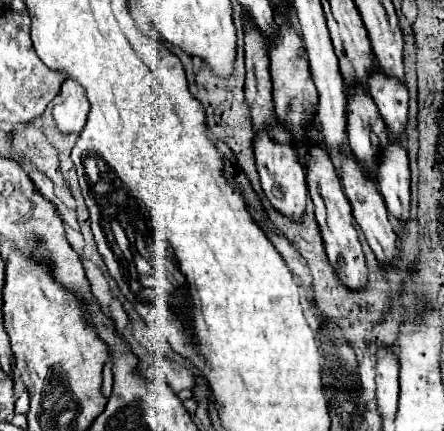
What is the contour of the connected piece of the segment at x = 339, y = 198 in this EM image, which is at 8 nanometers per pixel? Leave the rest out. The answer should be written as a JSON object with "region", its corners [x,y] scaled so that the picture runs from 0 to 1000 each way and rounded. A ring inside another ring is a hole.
{"region":[[[707,339],[698,348],[698,367],[694,367],[694,445],[698,459],[707,469],[707,497],[712,497],[712,515],[721,524],[721,543],[730,557],[730,575],[734,575],[734,594],[743,603],[748,617],[757,617],[757,599],[761,589],[770,589],[775,608],[779,608],[779,631],[775,631],[775,650],[784,654],[784,664],[793,673],[824,673],[824,654],[829,654],[829,617],[820,603],[820,580],[815,580],[815,561],[806,552],[806,534],[797,529],[797,501],[788,487],[788,469],[770,445],[766,432],[766,413],[757,390],[748,385],[739,353],[721,339]]]}

